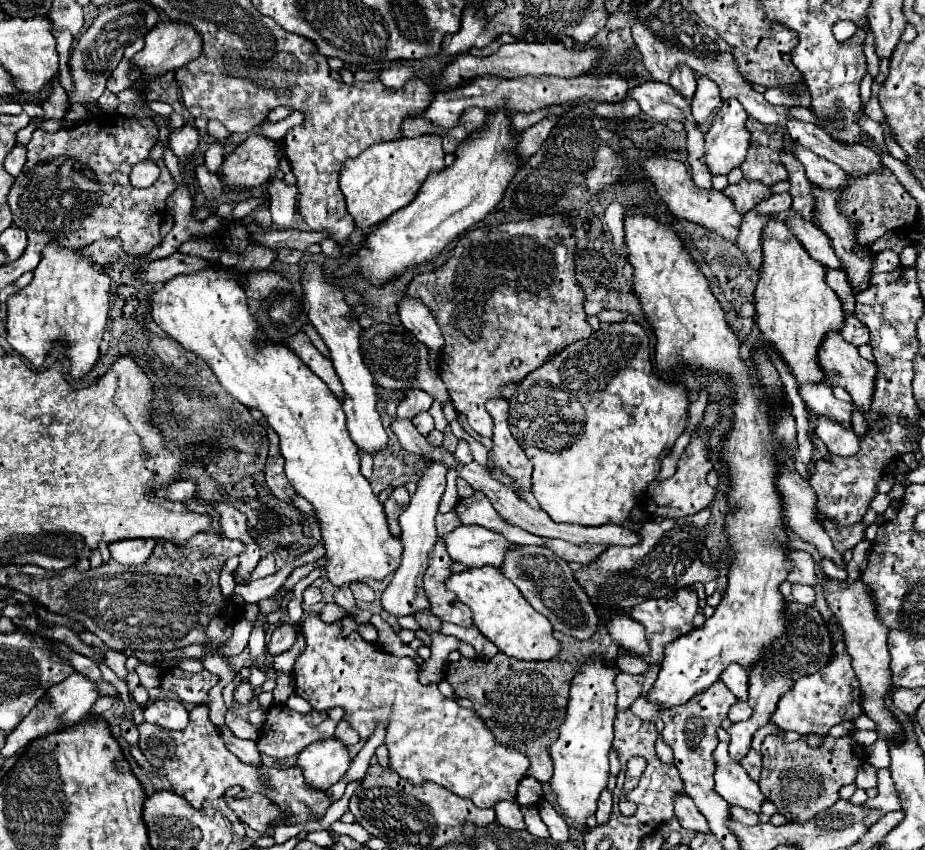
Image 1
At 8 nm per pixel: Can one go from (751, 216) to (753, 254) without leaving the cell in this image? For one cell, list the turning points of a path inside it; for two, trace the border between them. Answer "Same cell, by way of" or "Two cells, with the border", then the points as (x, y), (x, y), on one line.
Same cell, by way of (750, 255)

